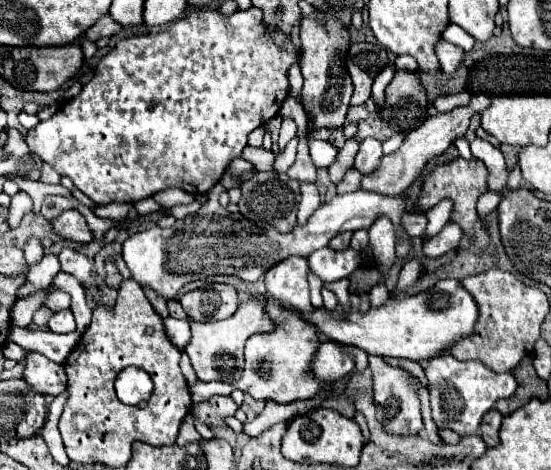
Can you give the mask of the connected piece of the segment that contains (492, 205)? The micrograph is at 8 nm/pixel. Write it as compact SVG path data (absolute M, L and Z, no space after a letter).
M485 192L485 194L481 194L479 200L477 200L477 210L479 210L479 214L489 214L489 212L493 212L493 210L497 208L499 200L501 200L501 194L499 194L499 192Z

